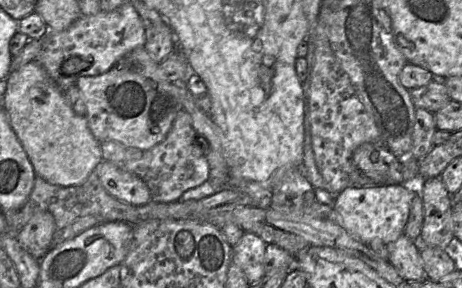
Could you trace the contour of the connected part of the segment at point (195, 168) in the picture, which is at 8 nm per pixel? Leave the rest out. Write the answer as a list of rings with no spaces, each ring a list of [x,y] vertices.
[[[184,109],[177,114],[164,140],[153,148],[139,150],[116,141],[104,141],[101,142],[101,152],[103,160],[140,177],[149,188],[151,200],[155,202],[176,202],[184,192],[209,179],[209,164],[204,149],[193,128],[192,118]]]

